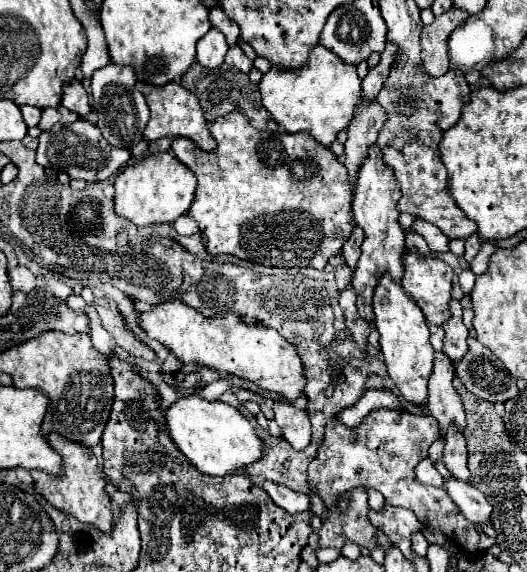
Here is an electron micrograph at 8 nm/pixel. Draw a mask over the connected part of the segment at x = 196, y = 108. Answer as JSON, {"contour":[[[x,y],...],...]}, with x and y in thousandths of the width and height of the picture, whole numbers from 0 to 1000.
{"contour":[[[262,143],[258,154],[273,164],[281,185],[285,185],[285,196],[288,196],[288,206],[273,227],[273,241],[281,248],[292,248],[304,241],[357,241],[368,252],[376,252],[376,259],[387,266],[402,266],[410,259],[410,248],[395,231],[387,196],[364,161],[357,161],[353,154],[345,154],[334,143],[323,143],[315,150],[285,150],[285,147]]]}

